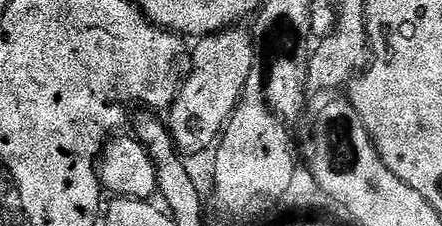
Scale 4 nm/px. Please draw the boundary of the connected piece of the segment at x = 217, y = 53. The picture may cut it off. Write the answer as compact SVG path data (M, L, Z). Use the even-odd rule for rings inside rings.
M228 28L218 34L208 34L200 37L196 41L199 43L193 46L195 71L188 78L186 75L180 85L180 94L169 111L171 135L175 145L186 155L210 151L218 143L227 119L243 97L243 89L257 57L257 42L239 29L243 28Z

